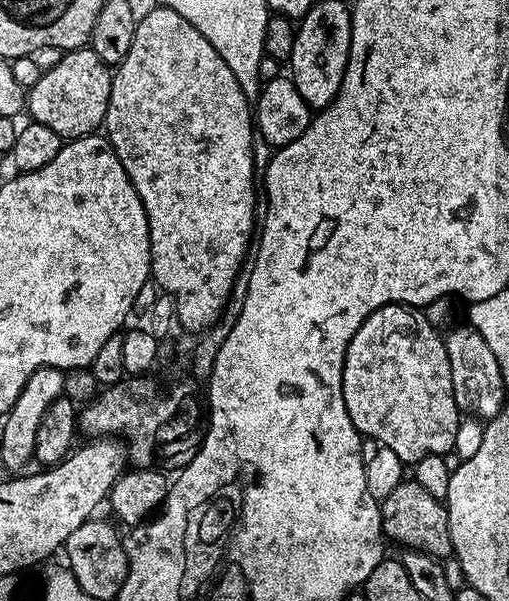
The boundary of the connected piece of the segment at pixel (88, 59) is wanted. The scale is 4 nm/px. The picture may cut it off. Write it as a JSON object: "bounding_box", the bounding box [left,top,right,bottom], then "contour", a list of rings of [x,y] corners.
{"bounding_box":[25,48,112,141],"contour":[[[72,48],[50,69],[43,71],[41,78],[26,93],[25,112],[34,123],[49,126],[64,141],[78,136],[90,136],[104,127],[111,93],[112,69],[90,48]]]}

